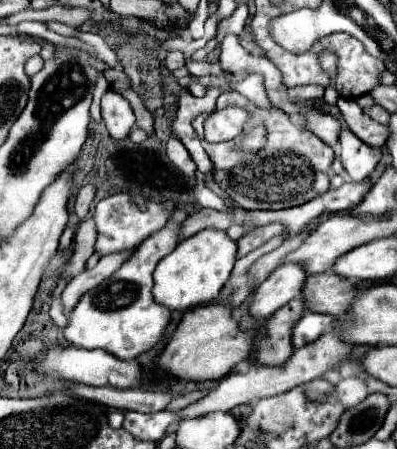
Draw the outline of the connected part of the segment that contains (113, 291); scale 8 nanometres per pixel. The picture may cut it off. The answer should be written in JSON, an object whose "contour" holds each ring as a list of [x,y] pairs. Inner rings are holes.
{"contour":[[[178,207],[164,229],[156,235],[150,235],[138,249],[132,253],[114,275],[104,279],[96,289],[88,291],[80,303],[74,307],[70,323],[64,329],[64,337],[70,345],[82,349],[104,349],[118,359],[136,359],[138,355],[150,351],[164,335],[170,323],[170,309],[156,305],[152,299],[152,273],[158,261],[174,251],[180,243],[180,223],[184,223],[188,211]]]}

